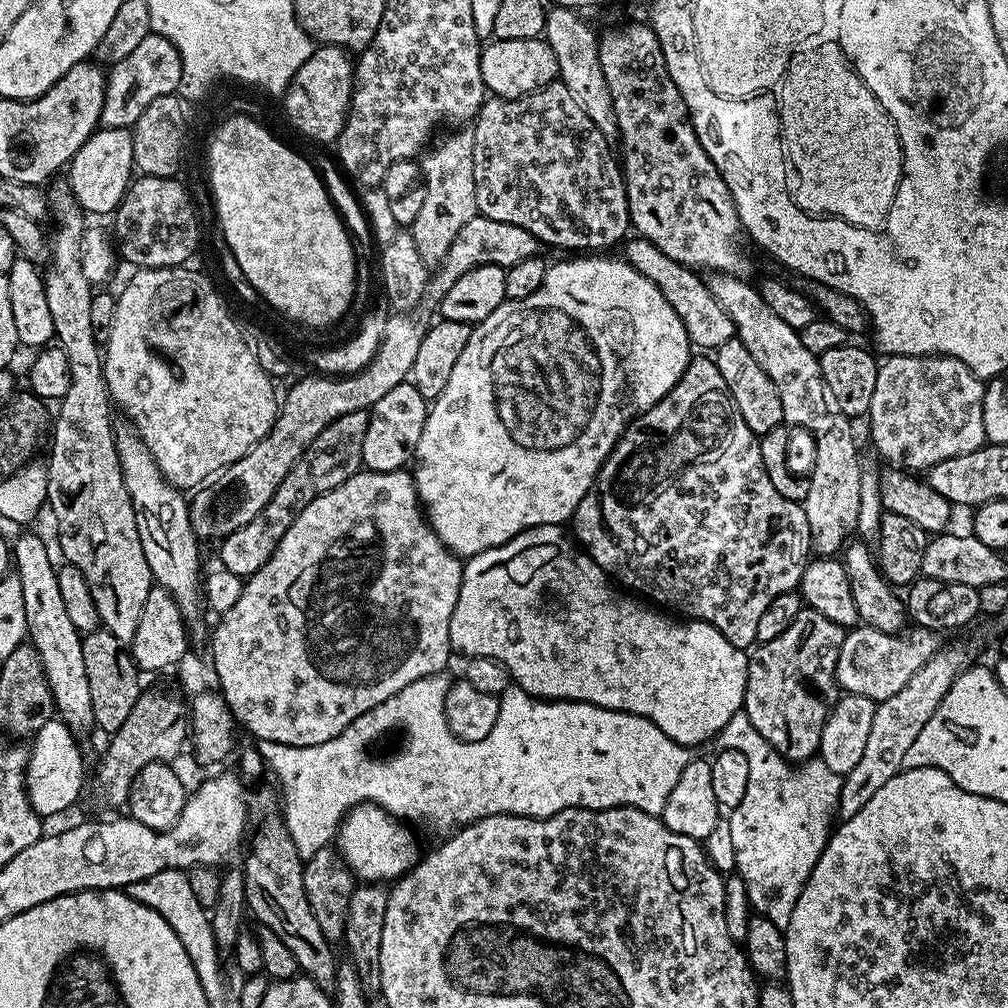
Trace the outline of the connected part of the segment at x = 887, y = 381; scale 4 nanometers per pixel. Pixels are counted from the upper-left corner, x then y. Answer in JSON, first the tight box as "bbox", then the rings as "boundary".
{"bbox":[866,356,986,470],"boundary":[[[949,356],[887,357],[878,367],[874,398],[870,398],[866,413],[872,440],[880,447],[879,459],[889,460],[900,468],[927,470],[938,462],[946,462],[946,458],[958,458],[958,454],[978,450],[986,442],[986,426],[982,426],[985,387],[985,381],[979,380],[965,364]]]}

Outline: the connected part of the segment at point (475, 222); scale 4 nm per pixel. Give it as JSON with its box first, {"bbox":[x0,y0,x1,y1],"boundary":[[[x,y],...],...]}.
{"bbox":[424,214,541,302],"boundary":[[[478,214],[470,218],[470,222],[462,226],[462,230],[458,230],[458,238],[454,238],[454,246],[450,246],[450,254],[446,254],[444,261],[429,275],[424,290],[424,300],[439,302],[446,294],[446,290],[450,290],[450,286],[454,286],[454,282],[462,278],[462,274],[478,266],[489,264],[506,270],[525,258],[537,255],[541,248],[540,240],[534,238],[530,230],[522,230],[522,226],[510,226],[510,222],[494,222],[494,218],[486,218]]]}

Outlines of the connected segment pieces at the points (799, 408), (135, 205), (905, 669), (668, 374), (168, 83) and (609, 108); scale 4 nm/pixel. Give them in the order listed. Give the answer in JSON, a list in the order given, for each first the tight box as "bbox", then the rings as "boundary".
[{"bbox":[706,274,862,558],"boundary":[[[723,274],[709,275],[706,283],[710,294],[718,298],[718,306],[730,314],[730,322],[734,322],[736,327],[736,339],[742,342],[742,346],[746,346],[746,350],[750,350],[758,366],[770,374],[770,382],[778,386],[784,424],[797,424],[816,439],[816,461],[812,464],[812,476],[807,477],[808,493],[802,503],[806,522],[810,522],[812,552],[820,558],[835,557],[855,533],[858,522],[858,482],[862,452],[856,449],[853,421],[843,412],[834,410],[824,387],[818,357],[802,346],[797,329],[786,326],[786,322],[774,314],[772,307],[762,298],[759,287],[752,285],[751,288],[748,280]]]},{"bbox":[114,175,200,268],"boundary":[[[137,175],[125,190],[120,204],[115,210],[116,234],[114,244],[119,255],[141,268],[175,268],[181,266],[186,258],[198,252],[196,243],[200,240],[200,224],[196,221],[196,212],[192,209],[192,200],[188,192],[176,178],[158,178],[157,176]]]},{"bbox":[836,626,942,701],"boundary":[[[867,626],[845,631],[842,650],[838,654],[836,682],[850,696],[865,696],[874,701],[894,698],[930,658],[942,647],[941,633],[928,628],[909,627],[902,632],[883,632]]]},{"bbox":[414,254,694,558],"boundary":[[[608,254],[581,256],[584,256],[581,260],[564,260],[556,265],[553,263],[548,269],[544,285],[530,294],[530,298],[505,299],[498,310],[494,310],[494,314],[475,325],[470,334],[470,342],[466,342],[466,350],[462,350],[442,394],[431,401],[426,426],[422,426],[422,438],[418,438],[414,457],[416,493],[420,495],[422,511],[428,517],[428,525],[434,530],[434,534],[438,534],[440,541],[461,558],[496,548],[499,544],[514,539],[518,533],[525,532],[527,528],[537,528],[543,524],[560,526],[571,521],[578,502],[586,498],[598,470],[606,462],[625,427],[640,413],[650,410],[650,406],[666,398],[670,390],[674,390],[694,355],[686,326],[682,326],[682,318],[674,314],[674,306],[670,306],[670,302],[662,298],[662,290],[658,290],[658,286],[654,286],[650,278],[638,274],[638,270],[630,267],[623,258],[611,260]]]},{"bbox":[101,34,182,129],"boundary":[[[155,34],[142,38],[142,43],[128,57],[107,69],[101,125],[131,129],[138,118],[142,118],[142,110],[146,110],[154,98],[173,95],[179,89],[181,78],[182,58],[172,43]]]},{"bbox":[543,7,618,142],"boundary":[[[549,7],[544,17],[543,39],[547,40],[550,50],[554,50],[554,58],[558,62],[559,83],[574,94],[574,102],[582,106],[583,112],[590,117],[590,122],[602,130],[609,142],[618,137],[618,126],[614,118],[614,104],[610,102],[610,94],[606,86],[606,76],[602,74],[600,65],[600,42],[595,32],[581,13],[574,8]]]}]

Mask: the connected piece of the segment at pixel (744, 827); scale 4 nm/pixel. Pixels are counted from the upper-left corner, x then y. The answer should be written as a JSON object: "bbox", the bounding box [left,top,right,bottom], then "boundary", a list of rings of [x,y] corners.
{"bbox":[718,712,840,926],"boundary":[[[743,712],[734,714],[718,737],[720,748],[733,748],[746,754],[750,762],[750,783],[746,798],[734,810],[736,816],[736,868],[746,882],[748,900],[759,915],[770,918],[774,926],[790,926],[794,902],[802,894],[802,886],[810,878],[818,858],[828,844],[832,815],[840,807],[839,796],[828,796],[828,769],[826,762],[813,758],[793,766],[779,756],[754,730],[750,718]]]}

